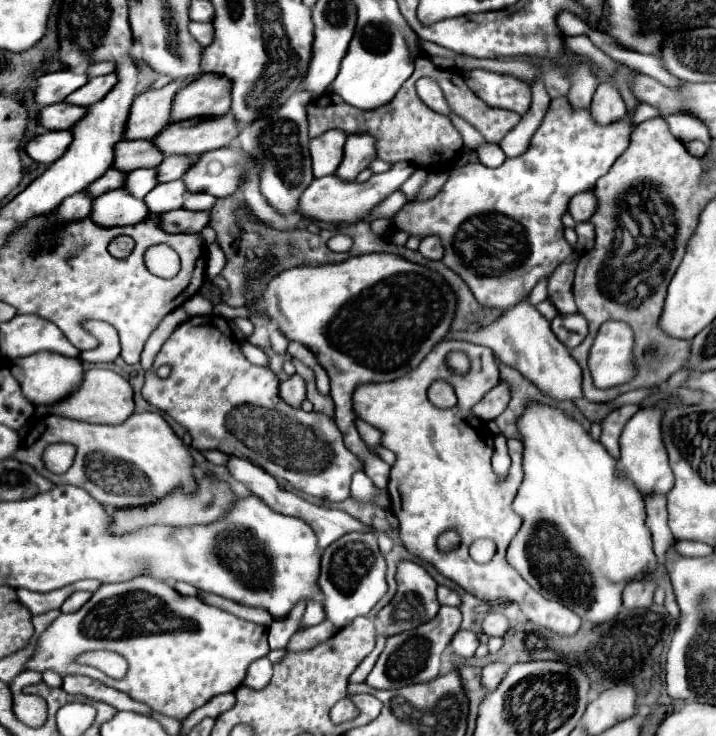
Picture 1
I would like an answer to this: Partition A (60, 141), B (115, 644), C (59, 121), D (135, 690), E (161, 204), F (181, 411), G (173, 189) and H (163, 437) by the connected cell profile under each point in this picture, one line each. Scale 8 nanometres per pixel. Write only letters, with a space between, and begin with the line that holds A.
A
B D
C
E G
F
H

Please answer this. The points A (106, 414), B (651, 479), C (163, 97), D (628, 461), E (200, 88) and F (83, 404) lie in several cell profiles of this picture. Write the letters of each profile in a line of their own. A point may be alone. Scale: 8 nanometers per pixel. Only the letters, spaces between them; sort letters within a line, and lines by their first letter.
A F
B D
C
E

